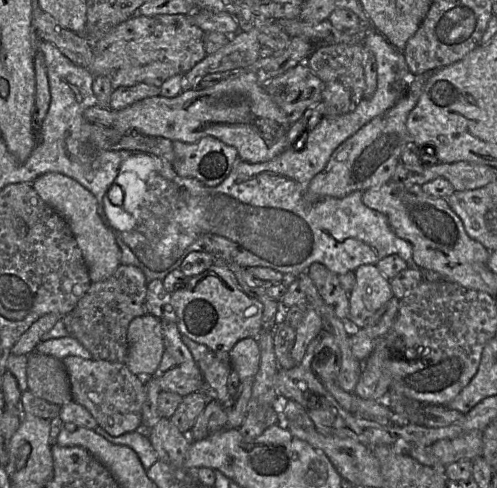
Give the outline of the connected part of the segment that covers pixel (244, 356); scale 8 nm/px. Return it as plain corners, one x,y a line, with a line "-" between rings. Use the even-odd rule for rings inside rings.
253,338
242,339
228,354
232,369
237,372
240,381
255,378
260,365
258,342

